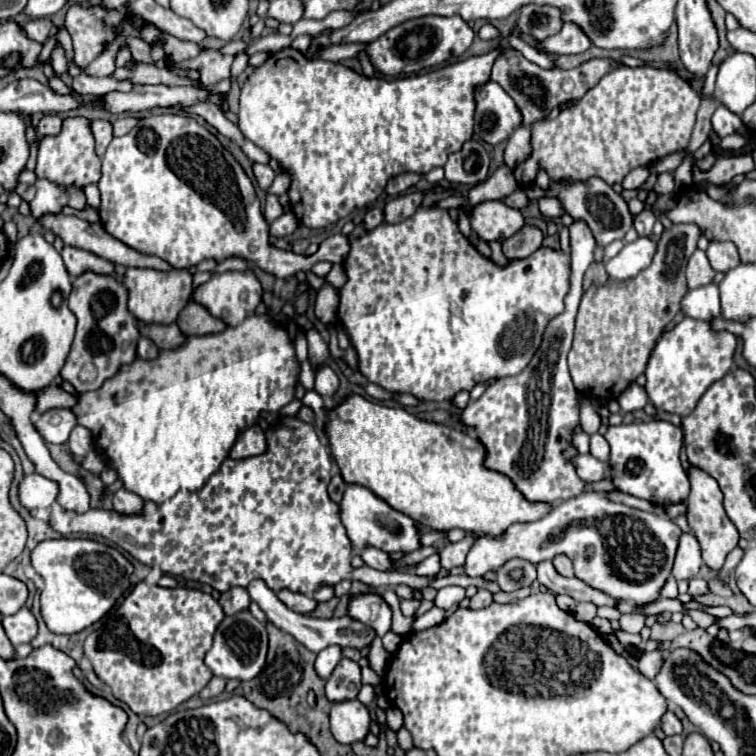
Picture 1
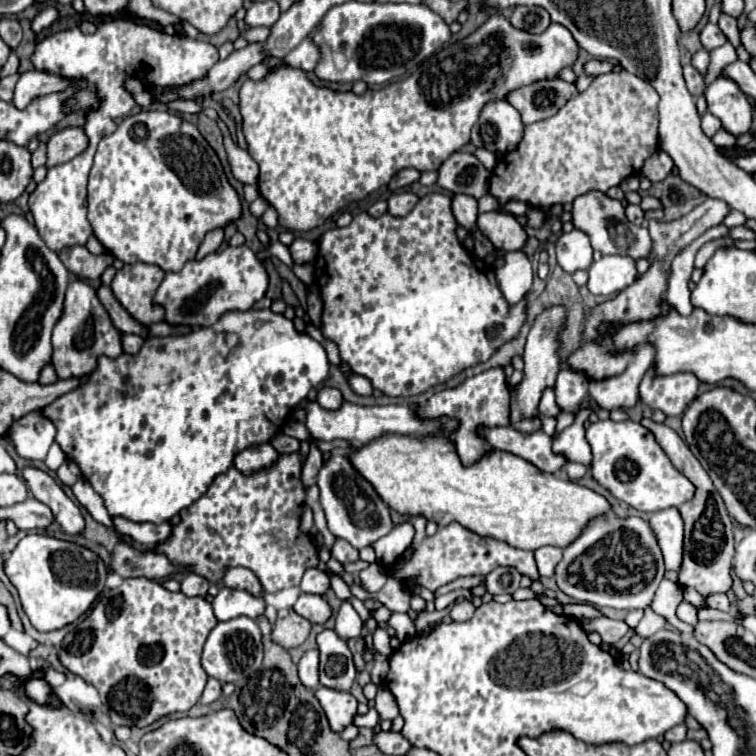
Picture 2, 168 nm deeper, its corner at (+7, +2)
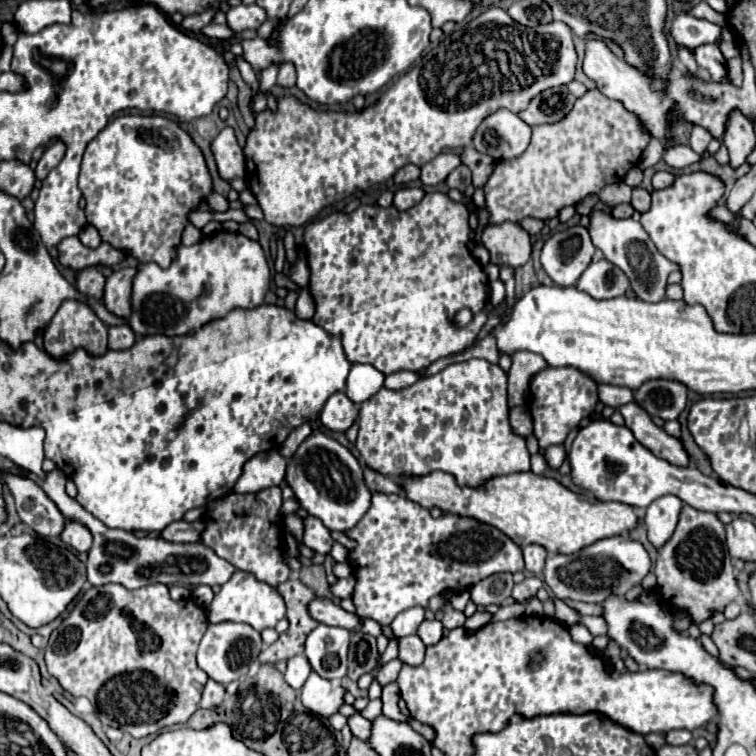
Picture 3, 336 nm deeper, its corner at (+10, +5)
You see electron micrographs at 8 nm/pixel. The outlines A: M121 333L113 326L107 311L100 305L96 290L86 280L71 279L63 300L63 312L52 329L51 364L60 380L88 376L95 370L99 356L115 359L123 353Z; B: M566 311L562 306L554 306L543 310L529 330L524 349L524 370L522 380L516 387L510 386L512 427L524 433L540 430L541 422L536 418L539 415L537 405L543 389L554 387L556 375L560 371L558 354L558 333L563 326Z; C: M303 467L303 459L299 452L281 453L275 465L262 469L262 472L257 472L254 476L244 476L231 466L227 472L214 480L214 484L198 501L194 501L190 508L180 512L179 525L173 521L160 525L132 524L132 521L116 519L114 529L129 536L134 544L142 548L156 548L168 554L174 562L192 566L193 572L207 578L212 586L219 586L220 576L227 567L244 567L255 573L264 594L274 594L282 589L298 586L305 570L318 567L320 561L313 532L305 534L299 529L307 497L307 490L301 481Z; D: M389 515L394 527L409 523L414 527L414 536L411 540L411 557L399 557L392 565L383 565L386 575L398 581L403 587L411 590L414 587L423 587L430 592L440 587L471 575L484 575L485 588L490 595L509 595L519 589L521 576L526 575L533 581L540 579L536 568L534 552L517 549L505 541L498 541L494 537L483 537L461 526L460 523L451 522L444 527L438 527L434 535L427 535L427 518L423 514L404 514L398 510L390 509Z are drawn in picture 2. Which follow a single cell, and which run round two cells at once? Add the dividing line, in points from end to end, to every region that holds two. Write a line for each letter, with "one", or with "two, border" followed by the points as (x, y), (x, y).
A: one
B: one
C: two, border (173, 523), (169, 539), (155, 547)
D: two, border (522, 575), (514, 567), (501, 565), (494, 568), (487, 576)

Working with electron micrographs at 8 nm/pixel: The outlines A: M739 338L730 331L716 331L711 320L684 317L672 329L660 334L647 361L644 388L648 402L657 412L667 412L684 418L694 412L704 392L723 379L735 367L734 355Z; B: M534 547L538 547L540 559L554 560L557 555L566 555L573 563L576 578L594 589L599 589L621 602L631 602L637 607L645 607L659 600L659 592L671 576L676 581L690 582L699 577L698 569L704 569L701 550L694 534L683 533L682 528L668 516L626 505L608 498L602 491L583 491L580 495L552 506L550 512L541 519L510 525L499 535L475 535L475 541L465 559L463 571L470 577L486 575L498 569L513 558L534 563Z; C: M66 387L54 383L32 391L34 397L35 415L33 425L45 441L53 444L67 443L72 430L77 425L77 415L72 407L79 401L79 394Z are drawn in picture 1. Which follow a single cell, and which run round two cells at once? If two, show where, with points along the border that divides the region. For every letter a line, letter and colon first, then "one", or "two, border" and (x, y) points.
A: one
B: two, border (683, 533), (680, 536), (670, 569), (671, 575)
C: two, border (71, 409), (54, 407), (35, 415)

